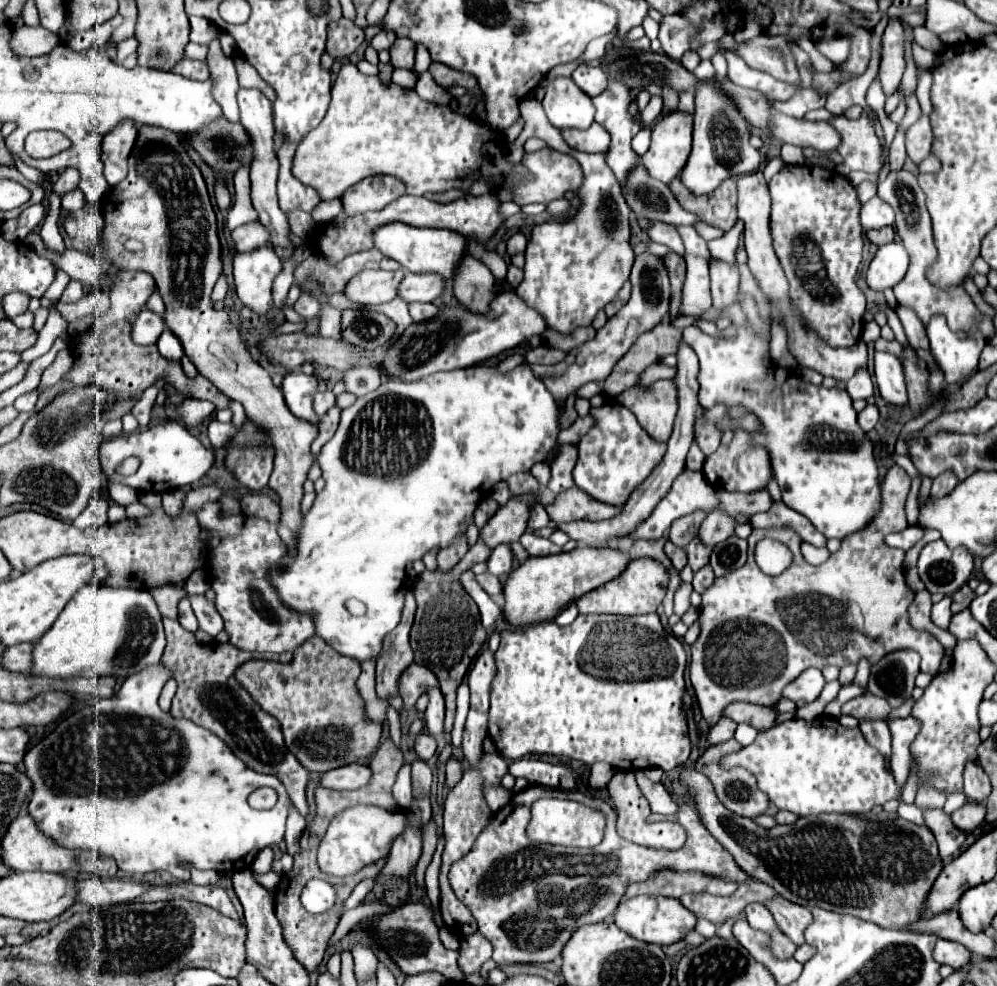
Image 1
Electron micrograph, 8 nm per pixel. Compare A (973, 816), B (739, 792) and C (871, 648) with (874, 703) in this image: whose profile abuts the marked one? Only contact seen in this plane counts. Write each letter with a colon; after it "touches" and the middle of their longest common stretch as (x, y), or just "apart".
A: apart
B: apart
C: apart

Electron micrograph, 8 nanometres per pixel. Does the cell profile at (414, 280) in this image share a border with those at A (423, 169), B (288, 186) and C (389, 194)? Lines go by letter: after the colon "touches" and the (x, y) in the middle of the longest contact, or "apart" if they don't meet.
A: apart
B: apart
C: apart

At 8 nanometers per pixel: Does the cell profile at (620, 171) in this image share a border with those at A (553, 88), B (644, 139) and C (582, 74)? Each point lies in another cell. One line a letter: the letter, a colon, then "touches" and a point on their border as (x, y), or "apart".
A: touches (593, 109)
B: touches (631, 142)
C: touches (603, 90)

